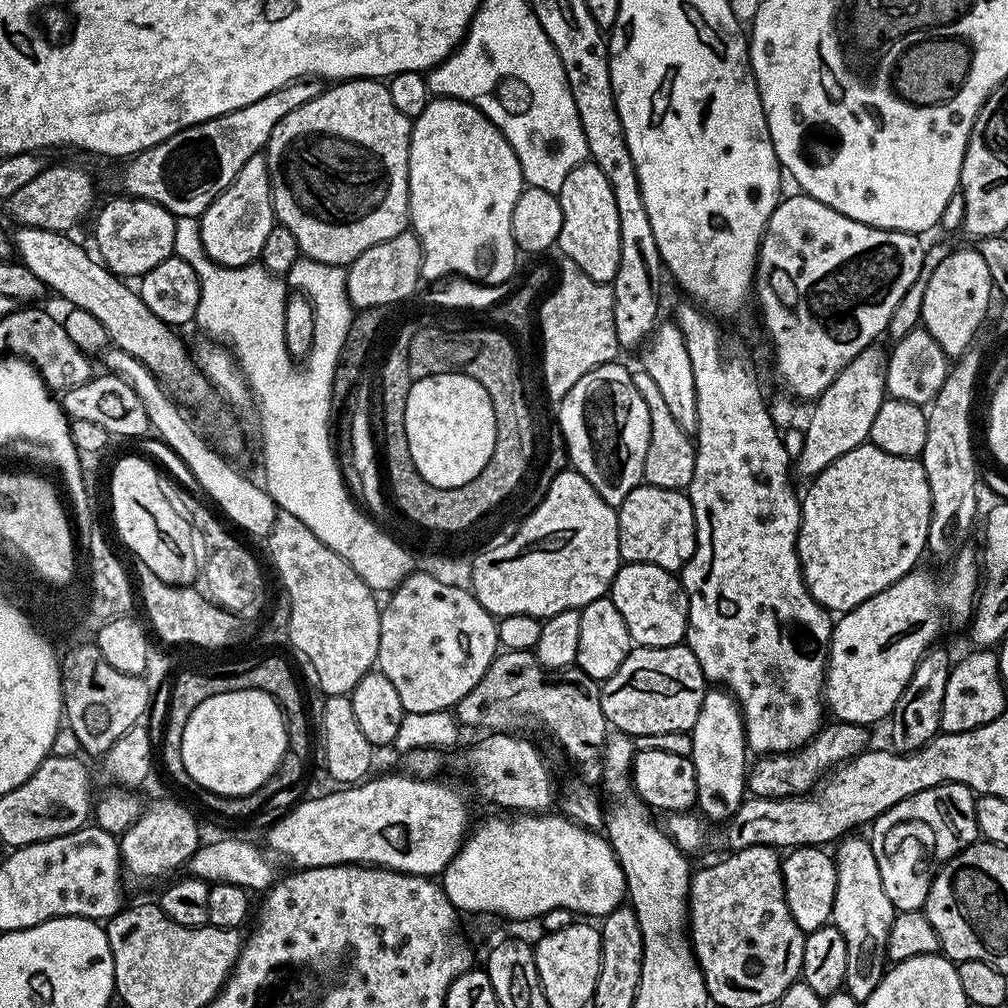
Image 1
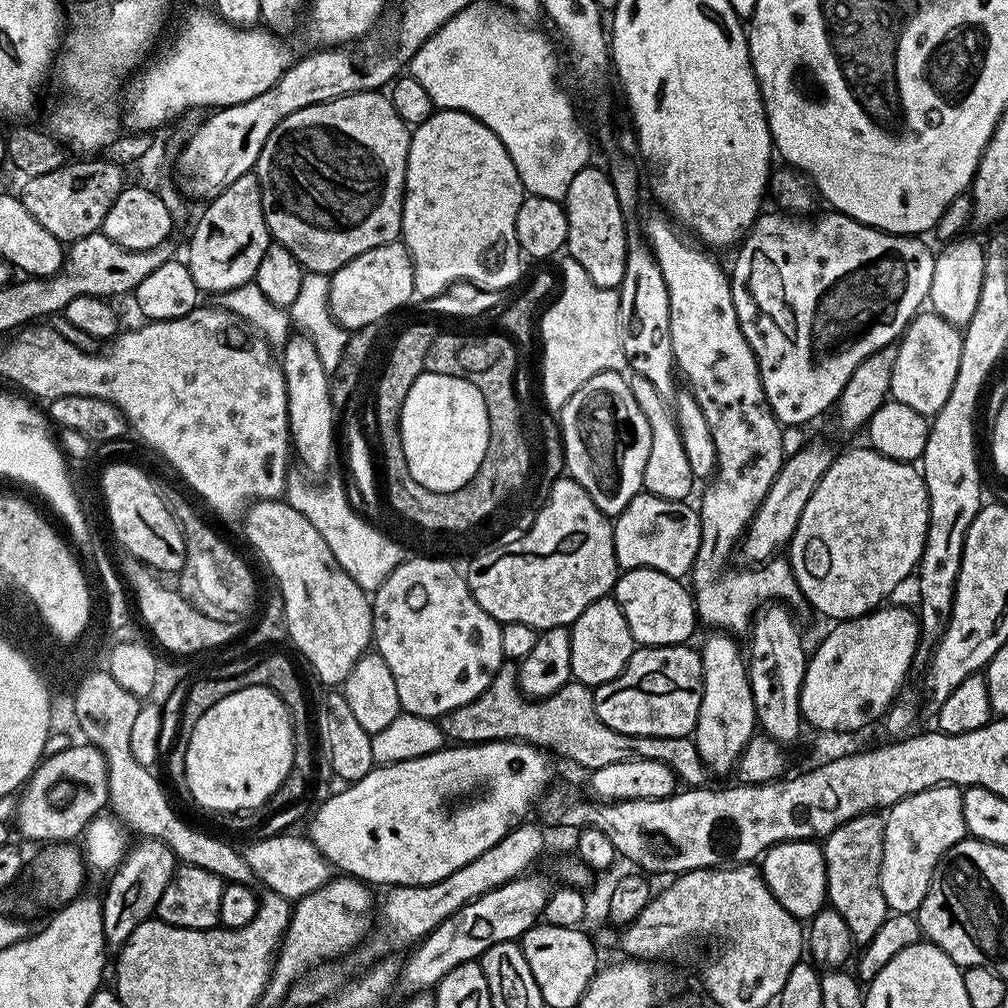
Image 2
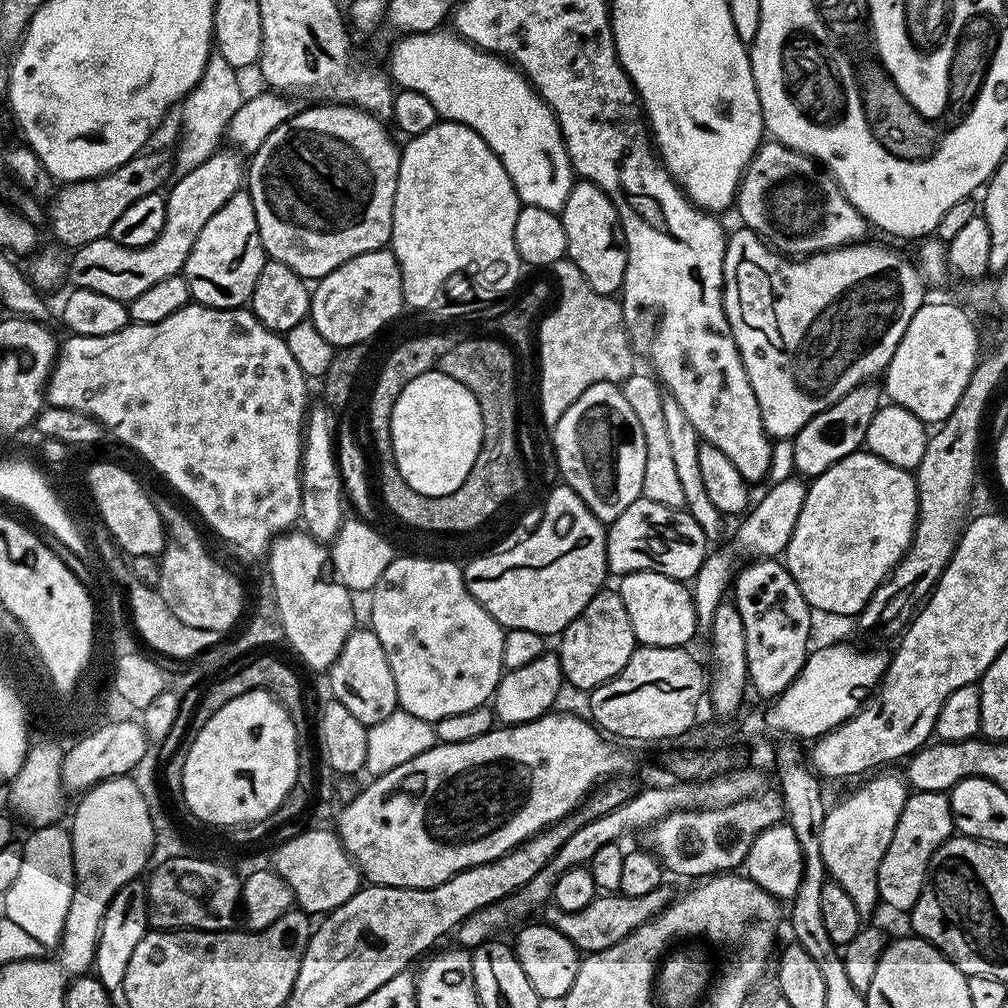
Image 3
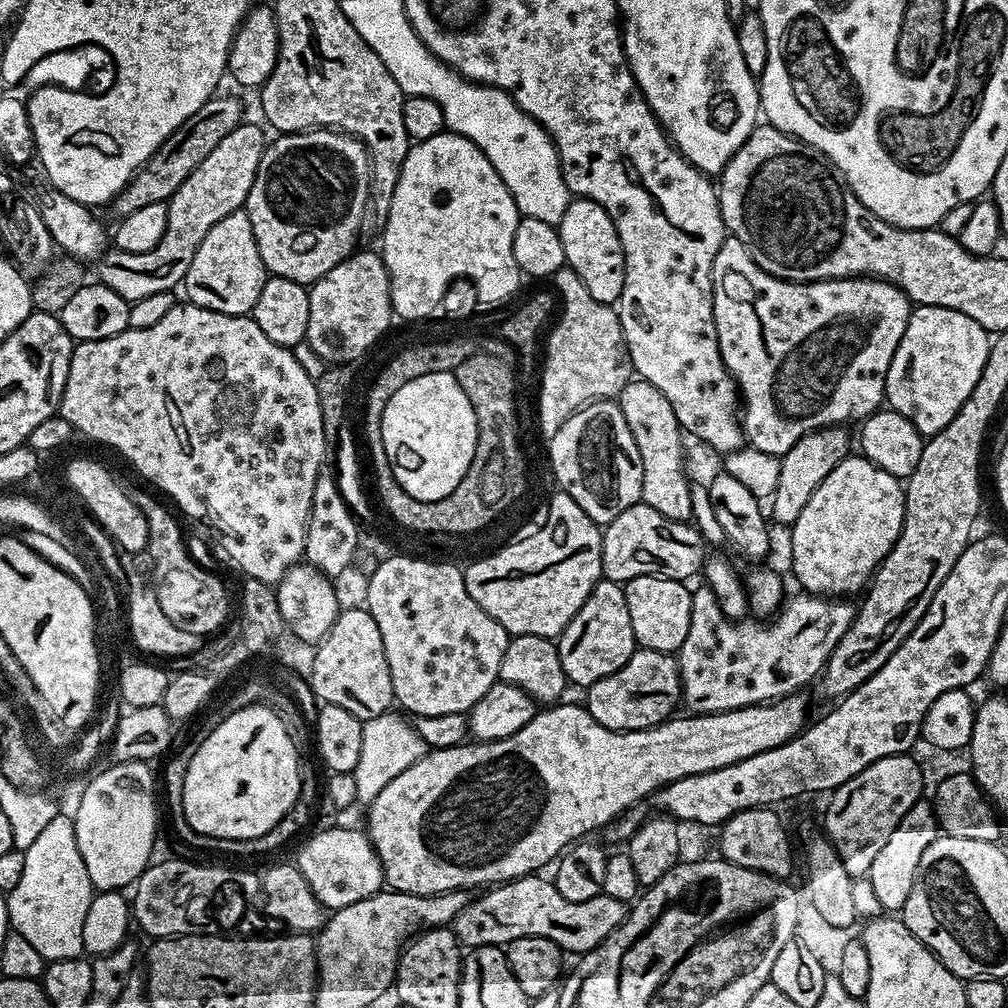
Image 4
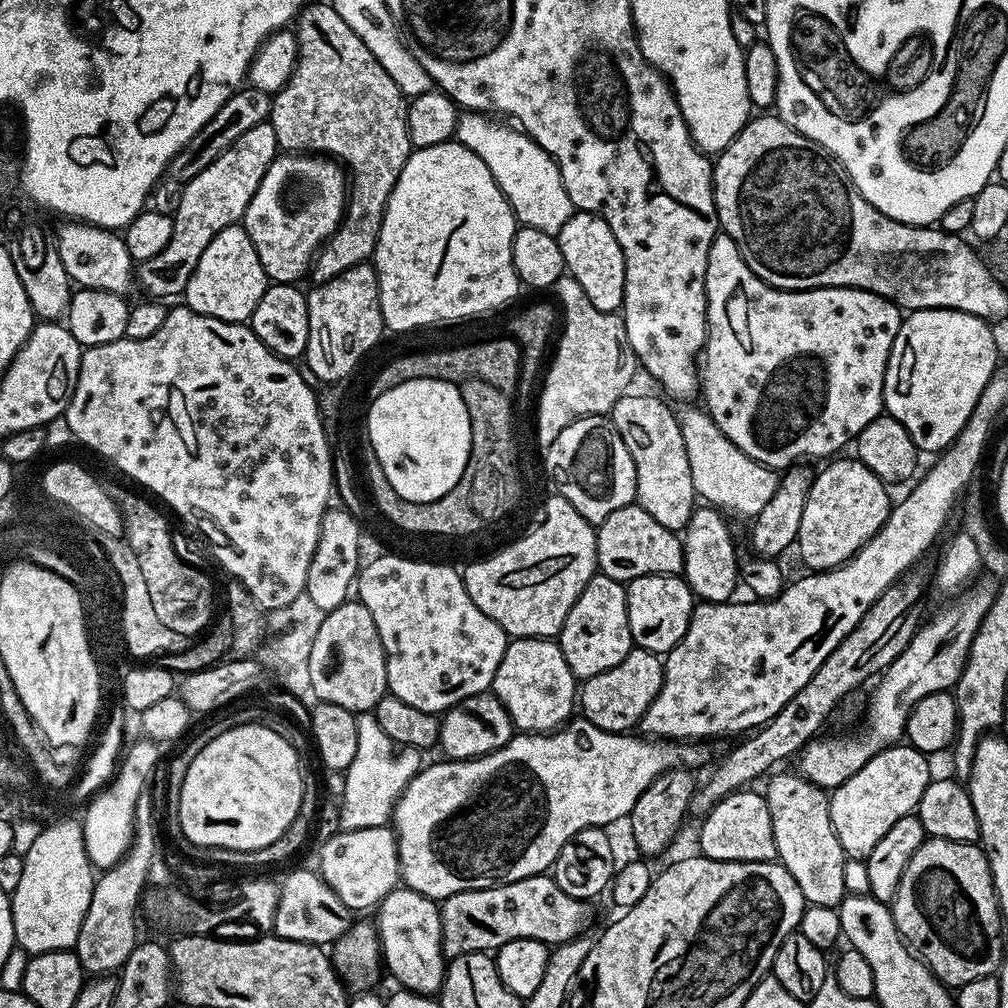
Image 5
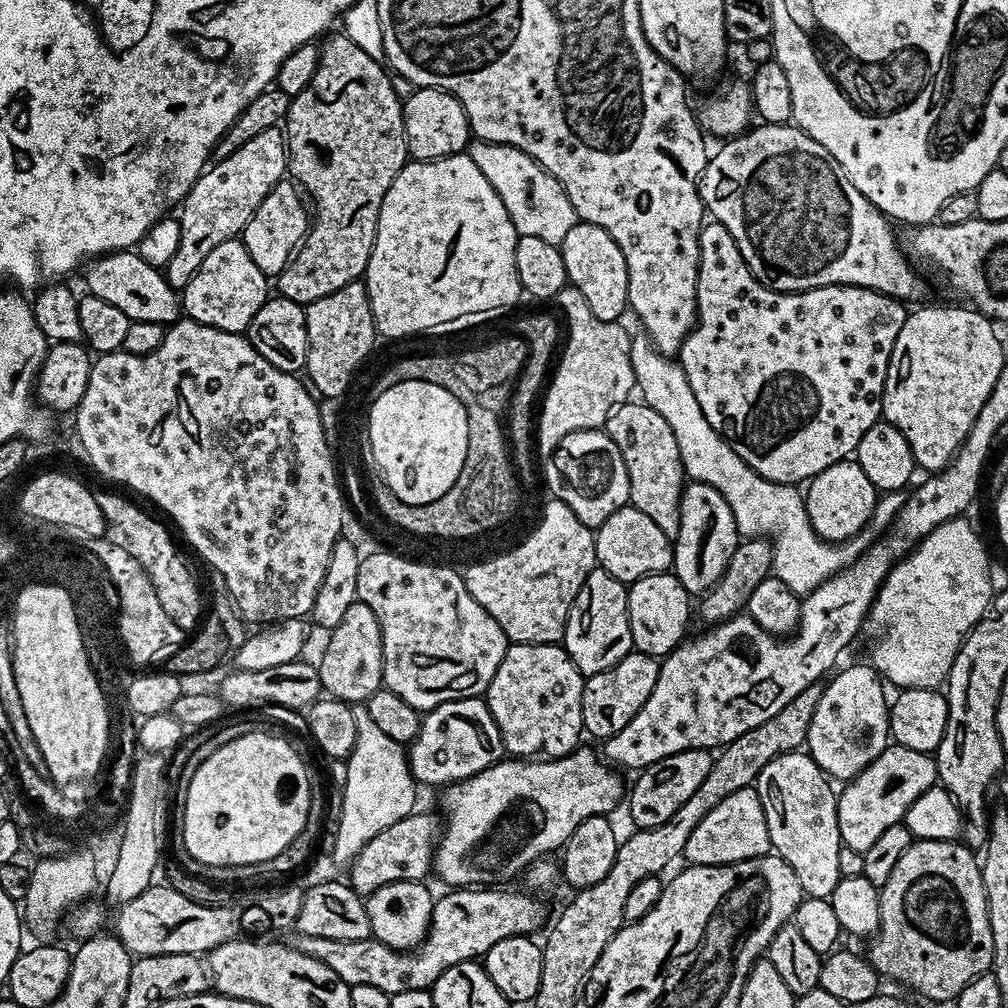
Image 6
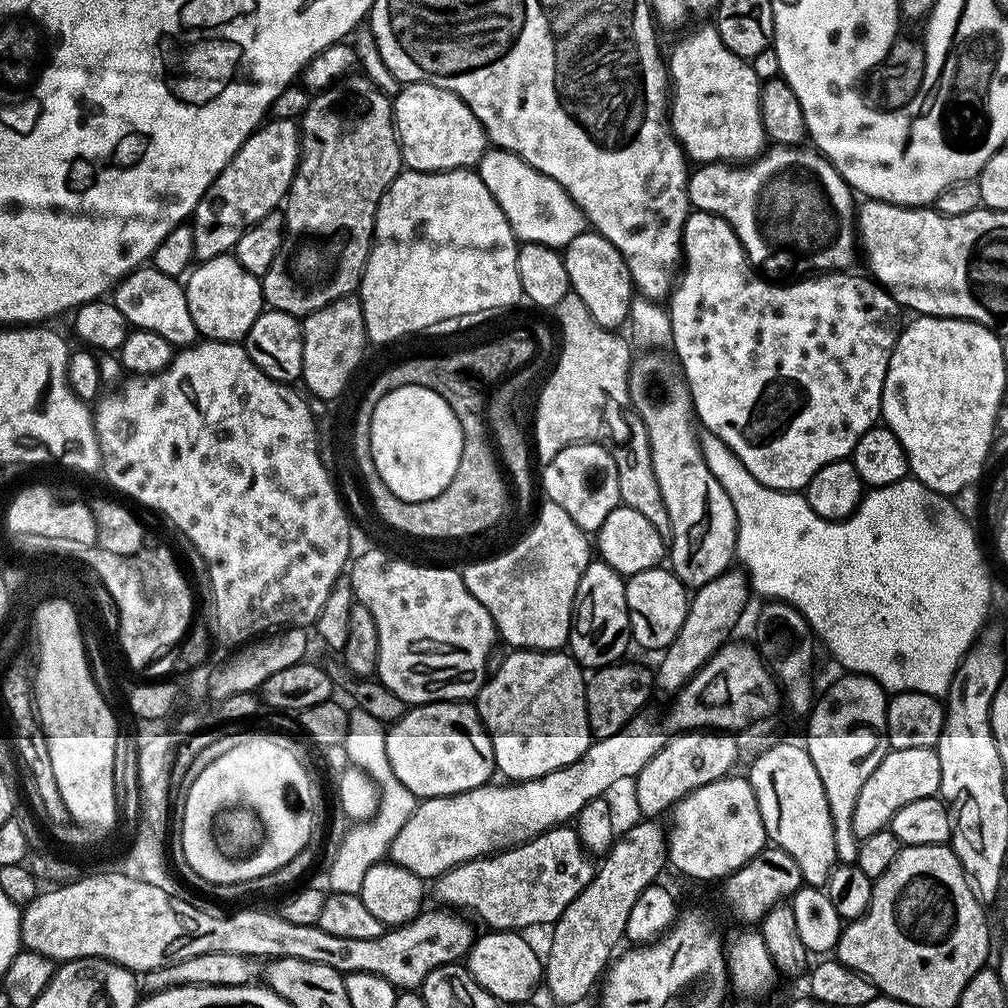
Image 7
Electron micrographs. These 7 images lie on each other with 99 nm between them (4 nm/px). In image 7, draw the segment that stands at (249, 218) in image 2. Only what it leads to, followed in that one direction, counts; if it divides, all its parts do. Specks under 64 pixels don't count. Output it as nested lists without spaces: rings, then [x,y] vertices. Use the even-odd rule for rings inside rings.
[[[234,254],[199,261],[187,273],[184,293],[190,318],[194,318],[196,331],[205,340],[243,341],[266,308],[261,277],[250,274]]]

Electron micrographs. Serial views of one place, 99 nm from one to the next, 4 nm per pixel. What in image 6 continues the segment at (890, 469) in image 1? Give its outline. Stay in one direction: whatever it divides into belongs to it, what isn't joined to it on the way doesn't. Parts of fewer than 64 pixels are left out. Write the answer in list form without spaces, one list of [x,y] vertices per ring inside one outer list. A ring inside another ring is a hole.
[[[849,458],[839,460],[834,466],[822,470],[807,481],[803,497],[810,526],[823,540],[843,542],[861,535],[869,527],[872,511],[876,508],[878,490],[874,482],[866,478],[862,466],[858,466],[855,459]]]

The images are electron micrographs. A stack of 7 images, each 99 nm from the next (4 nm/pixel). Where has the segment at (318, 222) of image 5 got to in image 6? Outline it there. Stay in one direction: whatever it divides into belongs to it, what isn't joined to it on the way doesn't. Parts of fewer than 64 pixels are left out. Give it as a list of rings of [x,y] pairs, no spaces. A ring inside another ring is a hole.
[[[288,178],[275,184],[270,194],[262,198],[262,206],[258,206],[258,210],[250,218],[242,233],[246,250],[250,250],[250,258],[254,258],[258,270],[262,270],[269,278],[279,276],[280,271],[288,265],[296,249],[307,236],[309,223],[310,208],[301,189]]]

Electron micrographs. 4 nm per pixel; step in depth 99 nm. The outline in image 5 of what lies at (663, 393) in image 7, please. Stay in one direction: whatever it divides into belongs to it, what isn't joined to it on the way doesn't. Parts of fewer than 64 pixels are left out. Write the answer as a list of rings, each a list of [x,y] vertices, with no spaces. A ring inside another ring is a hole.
[[[700,506],[692,513],[682,533],[684,542],[683,579],[688,581],[693,597],[710,604],[726,604],[733,599],[738,588],[738,555],[728,533],[728,524],[712,506]]]

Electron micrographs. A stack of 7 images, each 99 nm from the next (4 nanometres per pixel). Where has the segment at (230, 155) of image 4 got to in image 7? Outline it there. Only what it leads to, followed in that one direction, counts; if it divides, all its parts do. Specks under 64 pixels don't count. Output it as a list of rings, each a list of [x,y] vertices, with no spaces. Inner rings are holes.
[[[272,118],[250,133],[192,212],[190,223],[196,260],[231,253],[246,229],[277,211],[285,203],[299,161],[300,129],[296,120]]]

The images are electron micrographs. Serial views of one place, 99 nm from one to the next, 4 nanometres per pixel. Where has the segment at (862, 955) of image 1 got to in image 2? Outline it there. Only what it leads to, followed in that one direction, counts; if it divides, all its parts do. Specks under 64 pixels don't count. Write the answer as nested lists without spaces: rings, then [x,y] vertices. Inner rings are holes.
[[[879,815],[859,816],[834,830],[823,841],[826,878],[828,879],[827,903],[850,926],[850,934],[857,945],[863,946],[874,938],[878,926],[890,915],[886,898],[882,898],[880,867],[882,866],[882,842],[884,821]]]

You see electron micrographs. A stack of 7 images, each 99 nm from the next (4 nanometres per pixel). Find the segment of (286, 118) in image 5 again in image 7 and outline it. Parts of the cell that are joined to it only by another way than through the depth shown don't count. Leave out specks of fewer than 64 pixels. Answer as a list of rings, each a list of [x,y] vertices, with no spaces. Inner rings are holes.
[[[363,74],[349,75],[335,86],[315,93],[303,116],[299,118],[298,127],[300,129],[300,161],[288,191],[286,203],[282,208],[284,237],[280,243],[280,249],[274,254],[274,262],[270,262],[270,270],[266,270],[266,274],[262,277],[262,283],[264,285],[264,302],[268,308],[282,310],[291,316],[303,318],[314,310],[322,310],[322,306],[326,306],[330,302],[351,297],[359,289],[360,277],[364,275],[364,267],[368,261],[368,251],[372,249],[372,231],[376,229],[376,211],[380,205],[380,199],[390,186],[390,182],[394,182],[394,178],[400,175],[402,161],[400,144],[396,140],[396,123],[392,117],[392,100],[379,88],[375,88],[372,81]]]

